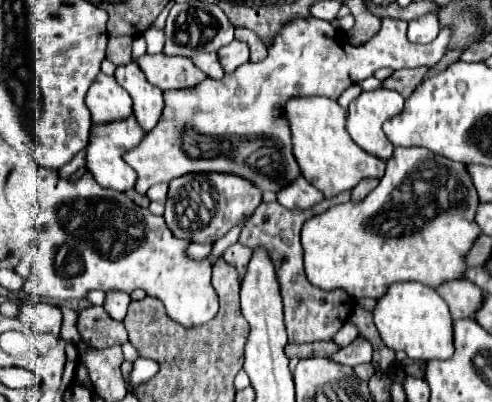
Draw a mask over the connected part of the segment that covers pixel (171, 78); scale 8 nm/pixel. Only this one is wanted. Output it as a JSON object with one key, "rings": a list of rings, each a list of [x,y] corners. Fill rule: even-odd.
{"rings":[[[144,54],[136,64],[146,74],[148,82],[160,90],[182,90],[200,84],[206,76],[192,64],[192,58],[186,56],[166,56],[166,54]]]}

